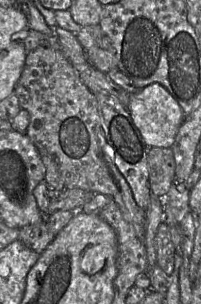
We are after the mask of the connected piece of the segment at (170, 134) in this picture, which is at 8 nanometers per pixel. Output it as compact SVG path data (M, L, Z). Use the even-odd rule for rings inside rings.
M153 83L131 94L127 109L149 148L172 148L185 117L162 85Z

